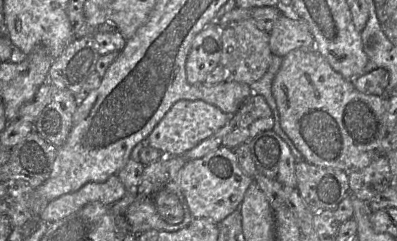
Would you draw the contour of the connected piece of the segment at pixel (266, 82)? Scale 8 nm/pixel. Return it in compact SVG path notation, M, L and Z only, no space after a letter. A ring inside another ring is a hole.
M272 54L271 64L267 69L266 73L258 81L255 81L252 84L250 84L250 87L253 93L262 95L265 98L267 104L269 105L272 111L274 118L274 125L272 130L288 145L293 157L297 162L299 160L303 160L302 155L295 148L293 142L283 132L280 126L279 113L271 90L273 79L280 68L281 63L282 63L282 57Z

